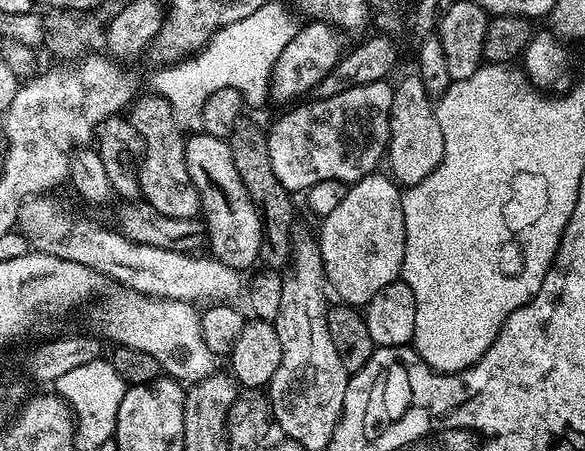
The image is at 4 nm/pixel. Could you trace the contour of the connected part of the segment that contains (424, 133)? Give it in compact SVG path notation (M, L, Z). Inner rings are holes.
M419 74L408 75L392 88L390 117L388 118L388 149L386 163L392 166L390 175L397 184L405 188L421 183L438 165L444 161L444 142L442 129L438 126L438 117L433 100L426 93L424 82Z

